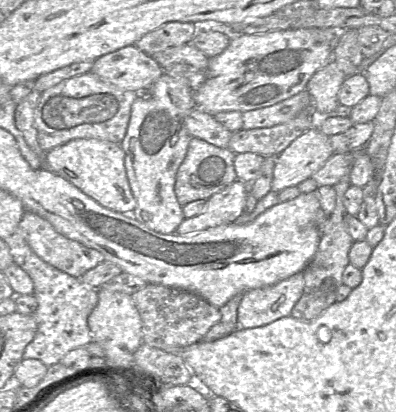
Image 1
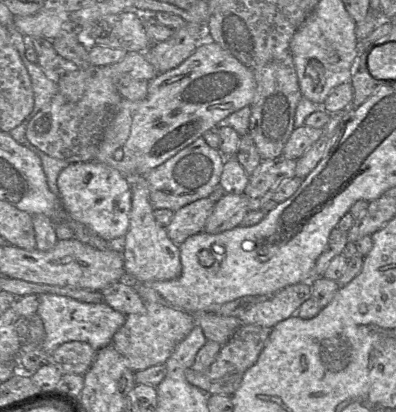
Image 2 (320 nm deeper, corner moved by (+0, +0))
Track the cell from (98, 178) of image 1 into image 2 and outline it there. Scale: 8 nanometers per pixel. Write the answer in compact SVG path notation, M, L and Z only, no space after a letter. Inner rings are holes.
M98 161L70 163L57 180L62 205L70 219L86 226L93 233L109 242L119 242L126 235L132 208L131 180L115 168Z

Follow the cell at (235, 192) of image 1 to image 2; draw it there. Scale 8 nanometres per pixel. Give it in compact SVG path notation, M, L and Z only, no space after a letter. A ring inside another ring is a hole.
M206 197L175 211L169 225L165 227L169 238L180 245L188 237L202 232L214 204L209 197Z

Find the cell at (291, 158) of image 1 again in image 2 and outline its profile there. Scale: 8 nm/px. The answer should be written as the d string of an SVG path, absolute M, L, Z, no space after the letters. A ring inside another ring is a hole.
M226 193L214 204L203 231L219 234L240 225L249 212L248 197L243 194Z

